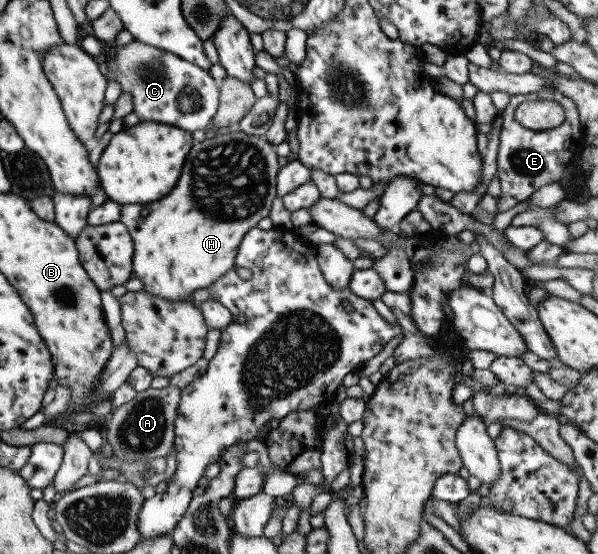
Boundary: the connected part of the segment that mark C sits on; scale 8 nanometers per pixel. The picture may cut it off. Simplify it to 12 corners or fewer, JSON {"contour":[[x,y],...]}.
{"contour":[[134,40],[107,79],[140,122],[206,131],[219,83],[208,70]]}

